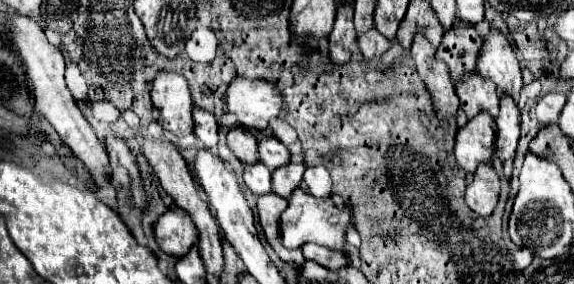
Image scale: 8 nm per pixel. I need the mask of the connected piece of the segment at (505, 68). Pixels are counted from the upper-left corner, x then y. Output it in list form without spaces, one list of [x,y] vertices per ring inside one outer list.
[[[490,31],[482,45],[482,55],[478,59],[476,69],[484,79],[494,81],[498,93],[510,95],[516,103],[520,99],[522,77],[516,53],[510,41],[498,31]]]

